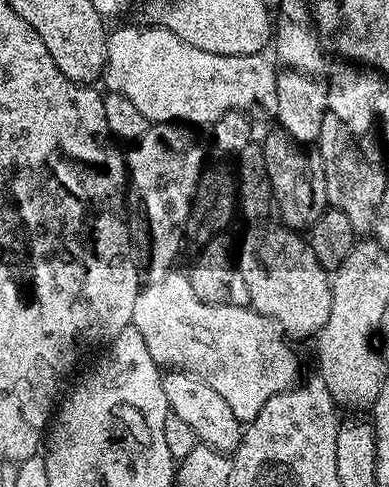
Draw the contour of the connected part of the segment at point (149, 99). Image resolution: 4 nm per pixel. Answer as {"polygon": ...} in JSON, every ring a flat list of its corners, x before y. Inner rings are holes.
{"polygon":[[128,25,125,29,112,29,108,34,106,47,106,67,102,85,109,93,126,95,150,123,187,123,189,126,211,126,212,122,222,119,226,111,237,109,253,118,275,118,278,109,278,87,276,86,277,66,267,61,264,55,213,55,211,51,201,51,182,43,176,33,163,27,139,29]]}

